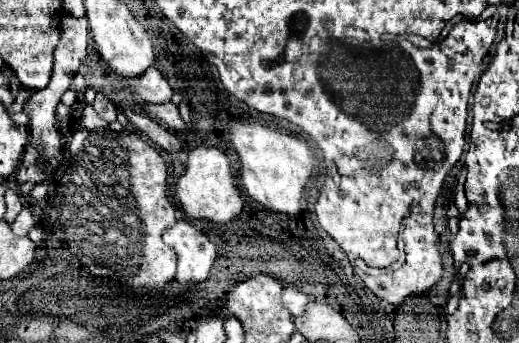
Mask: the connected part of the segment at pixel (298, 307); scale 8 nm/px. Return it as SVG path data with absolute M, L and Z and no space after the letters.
M286 287L284 293L282 293L282 303L284 303L284 307L286 307L294 317L298 317L300 313L306 311L308 297L306 297L304 293L300 293L298 289L294 289L294 287Z

